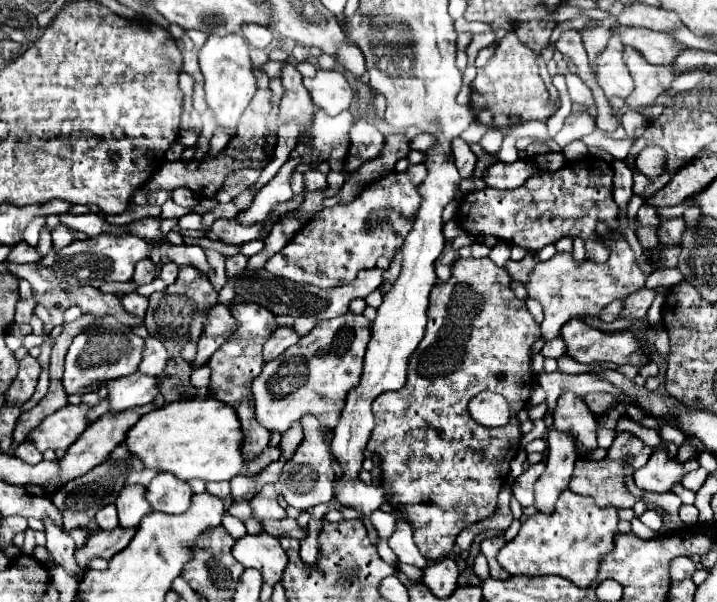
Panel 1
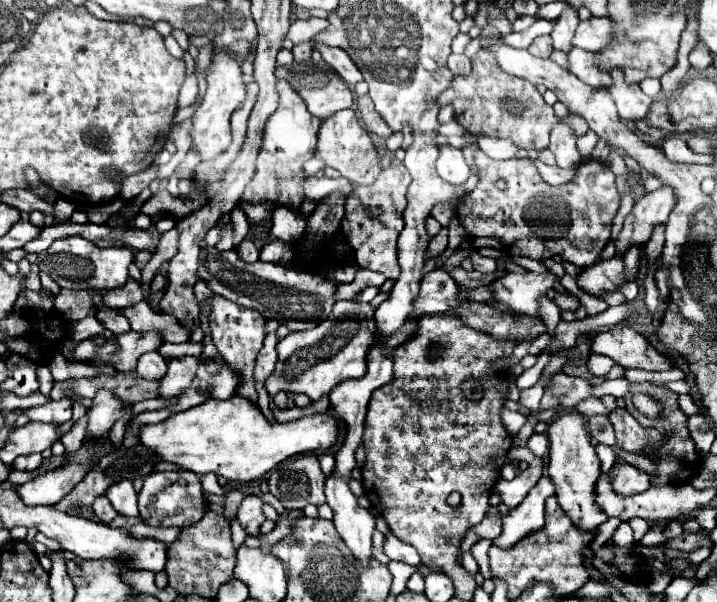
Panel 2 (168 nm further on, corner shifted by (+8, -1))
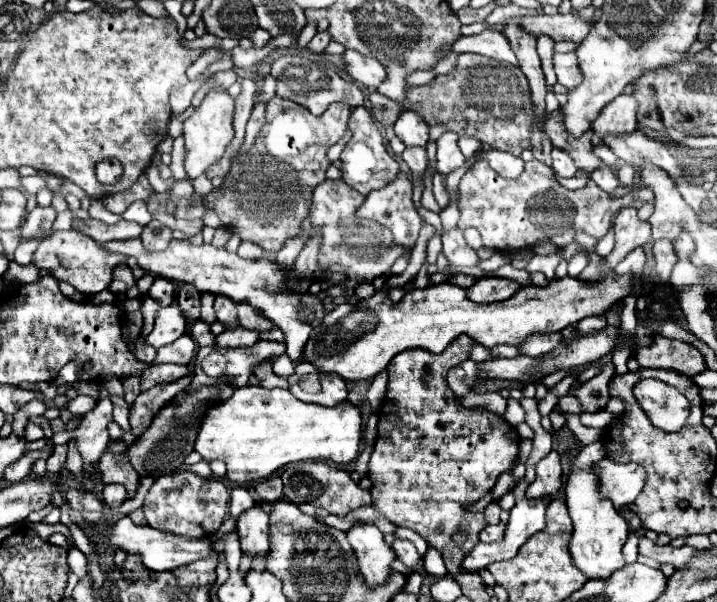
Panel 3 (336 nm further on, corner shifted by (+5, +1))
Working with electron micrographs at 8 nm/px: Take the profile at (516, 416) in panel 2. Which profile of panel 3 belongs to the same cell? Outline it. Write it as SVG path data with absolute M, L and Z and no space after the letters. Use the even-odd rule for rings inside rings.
M471 392L471 396L463 396L459 398L459 402L463 402L465 408L487 408L489 412L495 412L499 416L505 414L505 408L507 408L507 402L505 398L499 394L499 392Z

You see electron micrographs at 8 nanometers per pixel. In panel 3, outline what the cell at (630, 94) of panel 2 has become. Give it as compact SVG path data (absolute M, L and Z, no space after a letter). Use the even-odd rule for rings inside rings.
M631 94L617 96L611 104L603 108L603 112L593 122L593 134L603 140L603 136L625 136L627 132L635 132L635 108L637 104Z

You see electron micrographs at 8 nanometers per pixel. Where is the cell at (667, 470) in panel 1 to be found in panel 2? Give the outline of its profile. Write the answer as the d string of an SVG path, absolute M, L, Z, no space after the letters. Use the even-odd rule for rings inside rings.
M622 462L618 468L610 470L612 476L612 488L622 494L622 496L632 496L632 494L640 494L644 490L648 490L650 484L650 476L626 462Z

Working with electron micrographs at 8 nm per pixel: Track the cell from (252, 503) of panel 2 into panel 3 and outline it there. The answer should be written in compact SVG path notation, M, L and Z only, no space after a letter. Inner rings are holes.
M261 506L245 510L237 520L241 550L249 556L267 556L269 552L269 516Z

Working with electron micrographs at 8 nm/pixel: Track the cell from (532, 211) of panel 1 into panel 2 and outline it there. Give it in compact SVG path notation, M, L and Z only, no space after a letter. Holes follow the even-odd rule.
M476 152L476 164L482 170L482 178L478 186L464 196L464 204L458 210L458 220L464 226L466 234L470 236L492 236L502 240L502 244L516 256L528 256L534 260L542 258L552 258L556 254L564 252L564 260L572 262L574 266L592 266L600 262L600 254L604 246L610 240L610 228L612 228L612 218L618 212L620 206L620 194L614 186L614 172L610 170L608 164L602 164L594 158L584 160L578 168L576 174L566 186L560 186L558 196L556 188L548 186L536 172L536 168L528 160L504 160L496 162L488 158L482 152ZM498 180L504 180L504 190L498 188Z

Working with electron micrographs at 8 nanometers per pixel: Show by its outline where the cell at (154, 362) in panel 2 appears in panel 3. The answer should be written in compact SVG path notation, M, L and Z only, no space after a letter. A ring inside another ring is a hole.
M151 364L141 376L141 390L149 390L155 384L175 382L189 374L189 368L183 364Z

